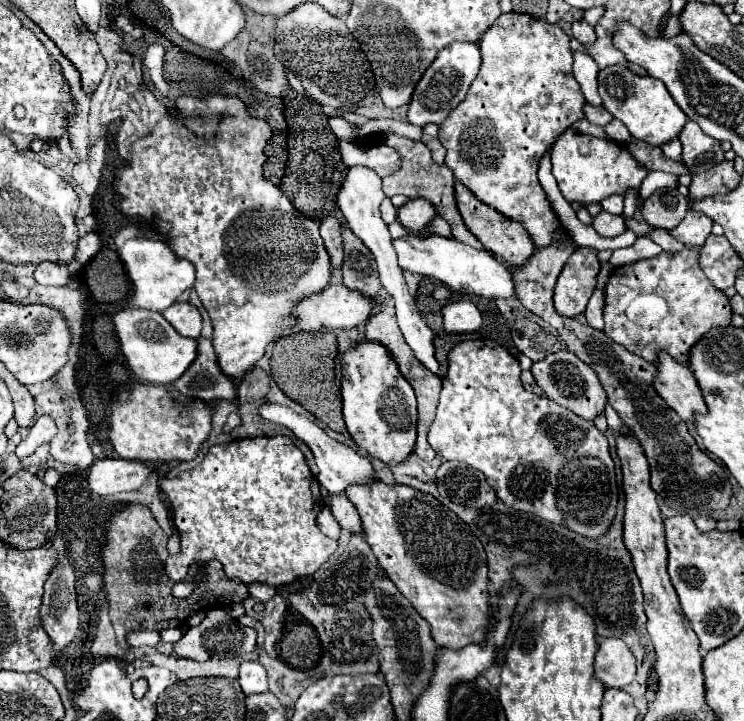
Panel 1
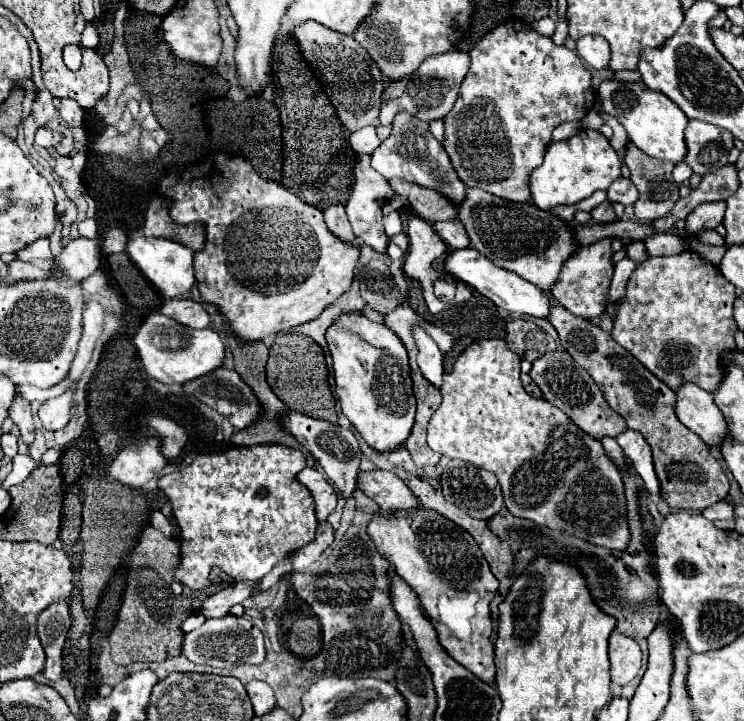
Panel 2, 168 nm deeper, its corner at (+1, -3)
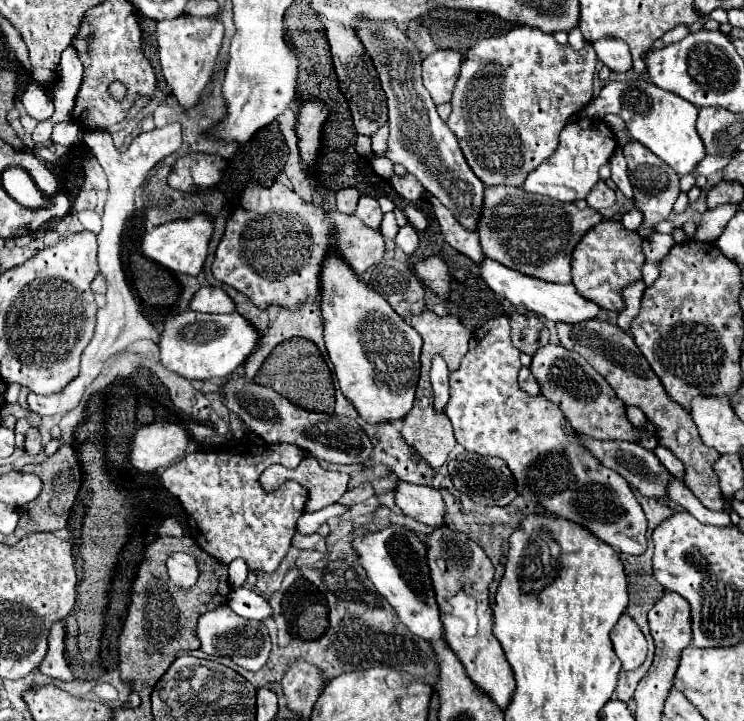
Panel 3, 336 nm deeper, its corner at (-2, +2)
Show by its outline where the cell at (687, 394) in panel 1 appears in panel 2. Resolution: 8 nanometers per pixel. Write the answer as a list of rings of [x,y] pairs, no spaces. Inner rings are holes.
[[[685,383],[677,389],[677,417],[679,421],[699,435],[707,445],[719,447],[727,437],[727,421],[713,401],[713,395],[699,389],[693,383]]]

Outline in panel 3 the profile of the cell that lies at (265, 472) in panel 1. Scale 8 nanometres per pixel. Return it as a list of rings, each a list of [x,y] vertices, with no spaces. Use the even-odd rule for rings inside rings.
[[[256,444],[222,452],[192,452],[166,468],[162,482],[182,502],[188,514],[190,536],[204,552],[222,564],[242,558],[252,572],[274,572],[290,548],[296,522],[304,514],[308,490],[296,482],[286,482],[276,492],[266,494],[258,484],[258,476],[272,464],[296,468],[302,458],[302,450],[294,444]]]

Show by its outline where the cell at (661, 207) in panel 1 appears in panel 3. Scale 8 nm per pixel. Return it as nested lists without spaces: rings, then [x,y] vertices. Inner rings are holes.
[[[632,142],[624,146],[624,158],[630,168],[630,182],[634,186],[634,202],[636,202],[636,208],[644,214],[642,226],[644,226],[644,232],[648,234],[654,224],[666,220],[666,216],[672,212],[672,206],[680,194],[680,186],[676,178],[678,174],[640,142]]]

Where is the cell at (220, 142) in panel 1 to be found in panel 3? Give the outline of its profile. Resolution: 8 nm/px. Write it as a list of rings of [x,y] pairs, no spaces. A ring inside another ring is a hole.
[[[252,180],[238,194],[230,210],[226,232],[214,256],[212,274],[216,280],[244,292],[256,308],[268,310],[270,306],[278,306],[294,312],[310,300],[320,298],[322,264],[332,254],[360,276],[382,260],[384,238],[354,214],[328,212],[318,204],[304,202],[294,190],[280,182],[264,188]]]

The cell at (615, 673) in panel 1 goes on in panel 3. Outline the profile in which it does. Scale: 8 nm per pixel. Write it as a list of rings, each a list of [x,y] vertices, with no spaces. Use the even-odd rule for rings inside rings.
[[[628,614],[620,616],[616,626],[612,628],[610,638],[624,670],[636,670],[646,660],[646,638]]]

